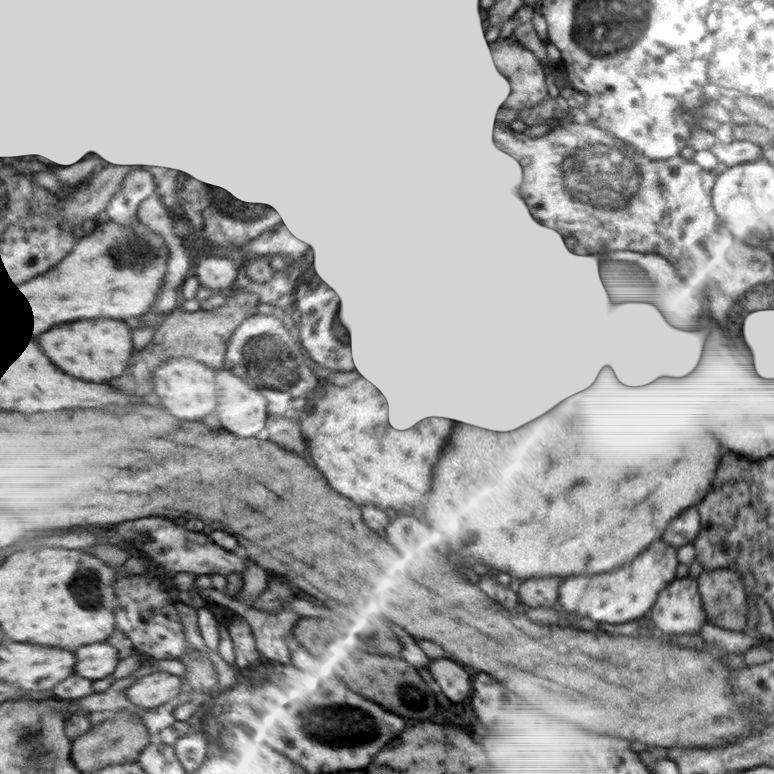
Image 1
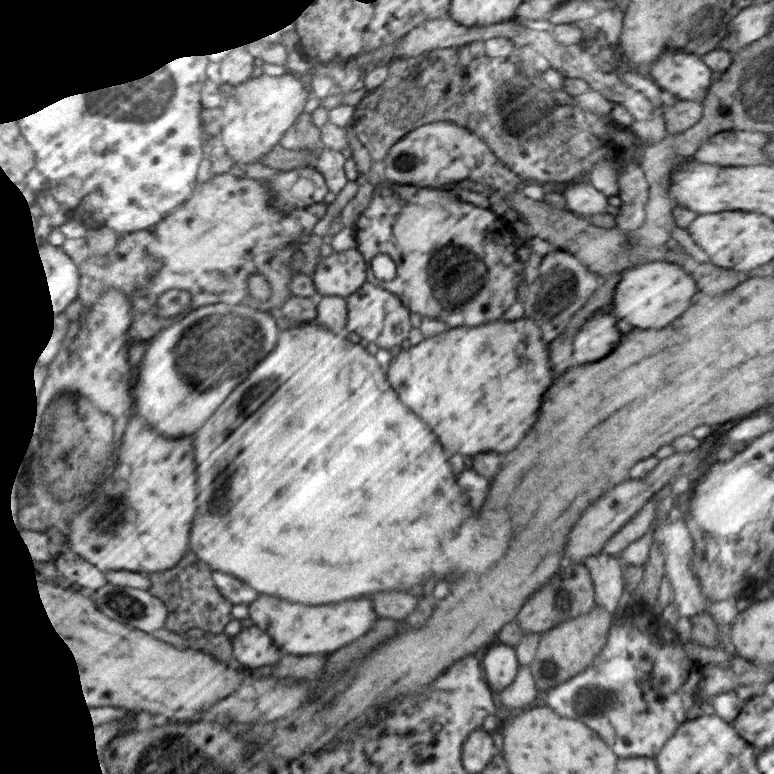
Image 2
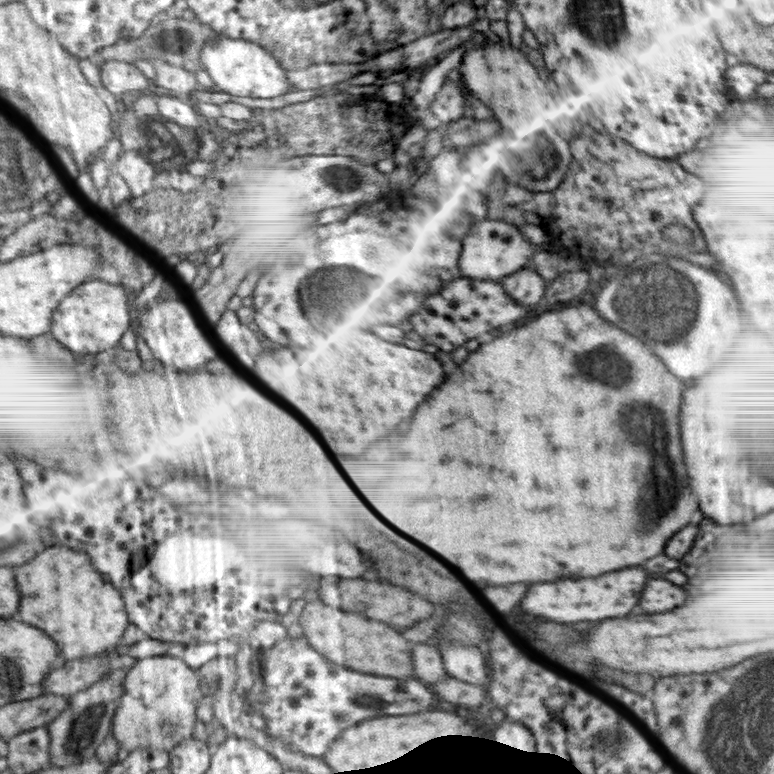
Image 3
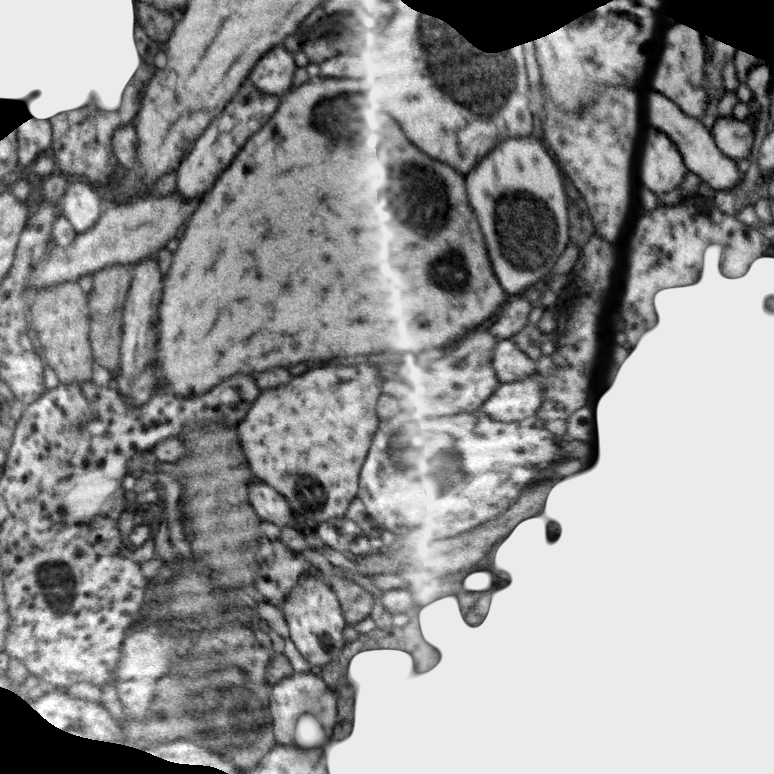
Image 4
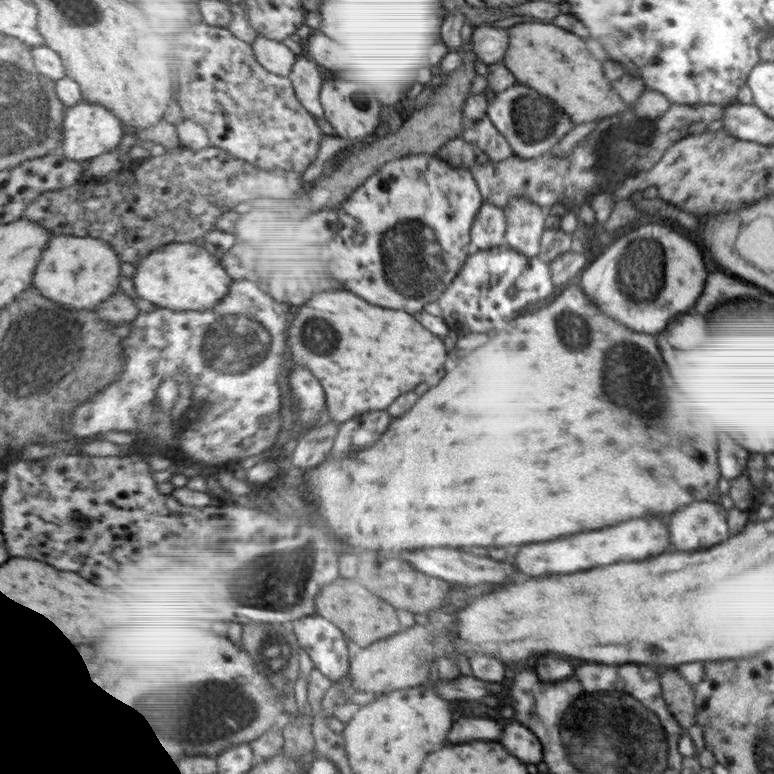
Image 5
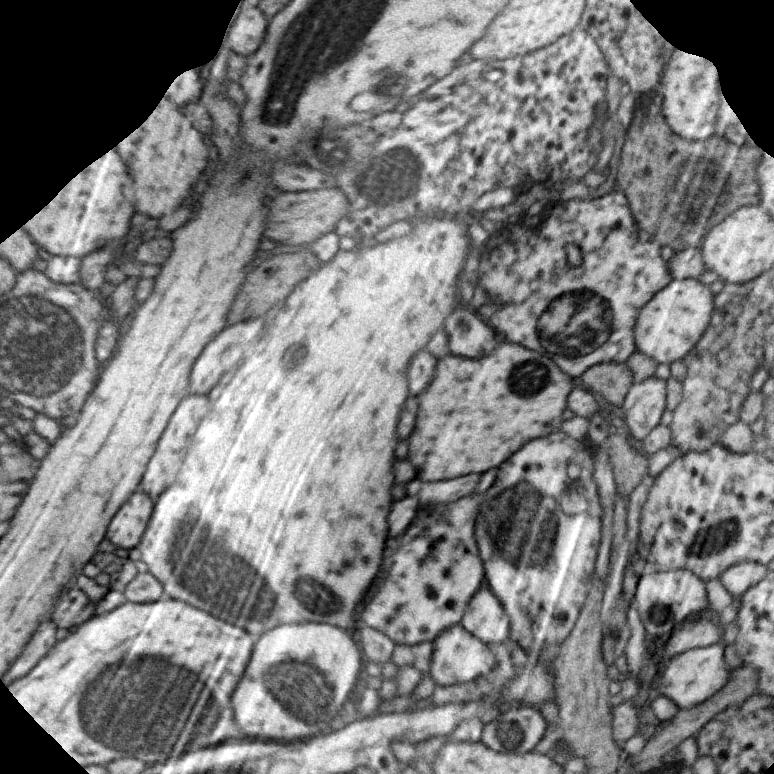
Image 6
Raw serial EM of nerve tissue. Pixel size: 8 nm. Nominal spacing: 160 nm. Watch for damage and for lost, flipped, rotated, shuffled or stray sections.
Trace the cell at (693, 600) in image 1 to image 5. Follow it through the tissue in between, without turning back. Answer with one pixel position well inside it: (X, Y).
(702, 526)

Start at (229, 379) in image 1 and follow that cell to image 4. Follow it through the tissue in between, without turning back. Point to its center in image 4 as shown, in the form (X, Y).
(274, 508)

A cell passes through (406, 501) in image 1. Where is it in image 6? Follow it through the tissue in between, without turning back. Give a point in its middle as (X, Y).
(475, 413)

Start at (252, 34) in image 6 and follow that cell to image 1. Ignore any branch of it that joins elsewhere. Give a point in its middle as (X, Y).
(162, 762)

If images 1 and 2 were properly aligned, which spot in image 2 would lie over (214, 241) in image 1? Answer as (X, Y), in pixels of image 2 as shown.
(574, 166)

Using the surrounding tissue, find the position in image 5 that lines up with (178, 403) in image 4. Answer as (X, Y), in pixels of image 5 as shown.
(341, 481)

